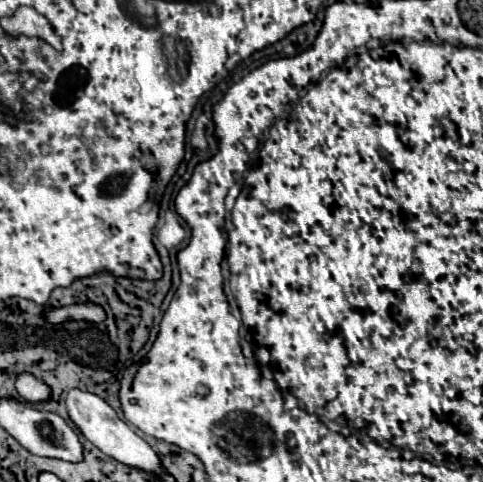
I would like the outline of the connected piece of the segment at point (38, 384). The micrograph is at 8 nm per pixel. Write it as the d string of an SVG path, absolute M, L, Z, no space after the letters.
M28 373L18 375L16 389L18 389L20 397L26 401L42 401L42 399L50 397L50 389L42 381L38 381L36 377L32 377Z

